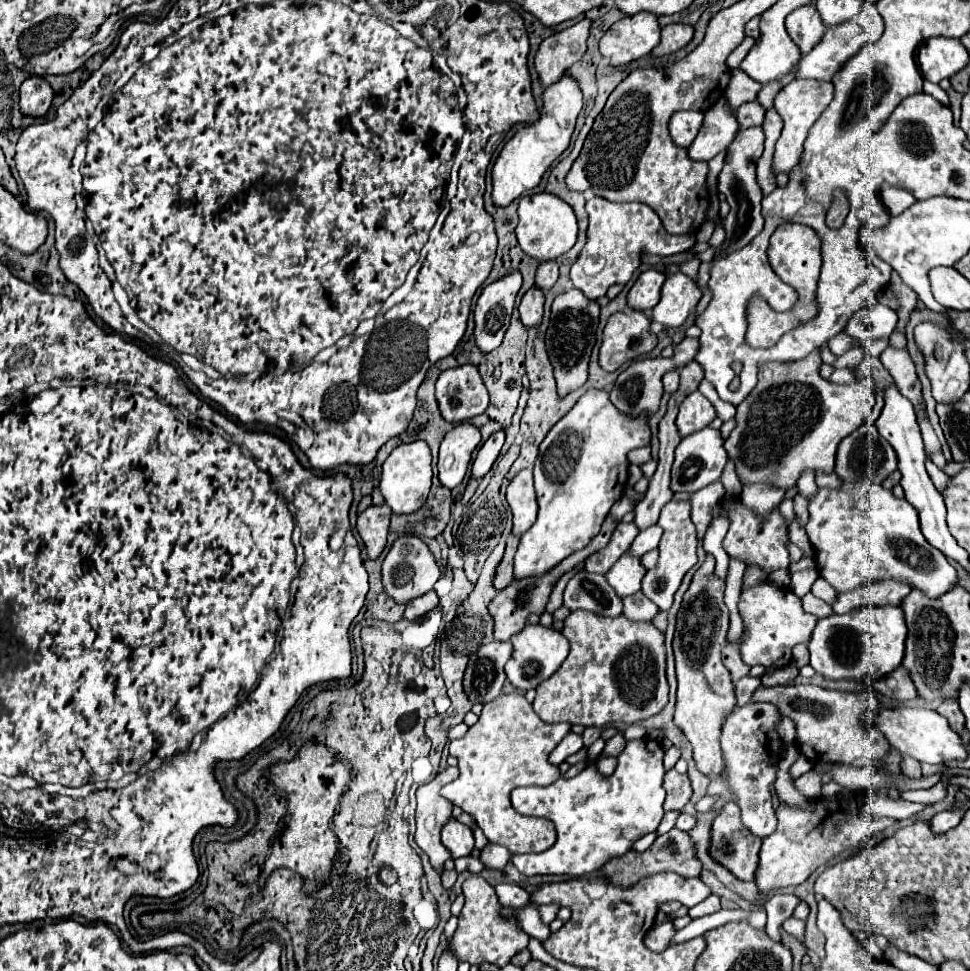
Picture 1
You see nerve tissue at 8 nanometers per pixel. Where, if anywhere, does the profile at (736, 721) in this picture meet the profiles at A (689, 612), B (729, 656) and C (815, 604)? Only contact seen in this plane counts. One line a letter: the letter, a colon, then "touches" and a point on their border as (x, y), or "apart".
A: touches (720, 740)
B: apart
C: apart

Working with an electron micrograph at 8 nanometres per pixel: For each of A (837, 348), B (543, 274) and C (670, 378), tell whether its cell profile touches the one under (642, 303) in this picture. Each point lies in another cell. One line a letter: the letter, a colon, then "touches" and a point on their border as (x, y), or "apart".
A: apart
B: apart
C: apart

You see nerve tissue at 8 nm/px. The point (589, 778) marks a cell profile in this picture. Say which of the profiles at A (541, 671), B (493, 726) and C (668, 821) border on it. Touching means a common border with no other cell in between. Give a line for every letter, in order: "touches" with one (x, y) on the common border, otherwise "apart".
A: apart
B: touches (534, 817)
C: touches (659, 821)

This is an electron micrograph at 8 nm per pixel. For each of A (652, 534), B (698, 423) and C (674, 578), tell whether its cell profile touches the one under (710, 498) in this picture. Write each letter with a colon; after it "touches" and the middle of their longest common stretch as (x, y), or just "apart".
A: apart
B: apart
C: touches (691, 518)

